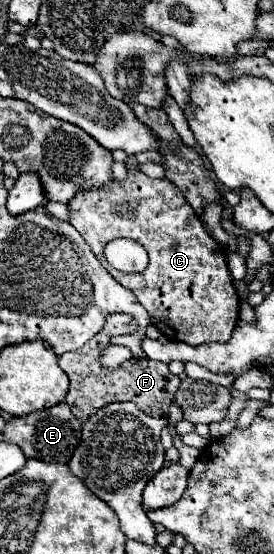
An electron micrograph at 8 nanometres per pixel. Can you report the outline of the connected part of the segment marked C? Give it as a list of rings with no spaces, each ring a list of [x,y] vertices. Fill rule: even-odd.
[[[130,170],[128,178],[124,182],[112,180],[106,186],[90,192],[78,192],[74,196],[74,202],[68,204],[70,208],[70,224],[82,234],[82,238],[90,244],[100,264],[126,288],[134,292],[138,302],[146,308],[146,312],[152,318],[152,324],[162,330],[164,336],[176,342],[186,344],[202,344],[202,342],[226,342],[230,340],[230,334],[238,322],[238,308],[240,298],[234,288],[234,282],[230,280],[230,270],[226,266],[226,256],[220,244],[204,230],[202,220],[198,214],[190,208],[182,192],[170,182],[170,180],[154,180],[146,176],[140,170]],[[114,238],[130,238],[140,240],[140,244],[146,248],[150,262],[144,272],[140,274],[126,274],[116,272],[104,258],[104,246]]]

